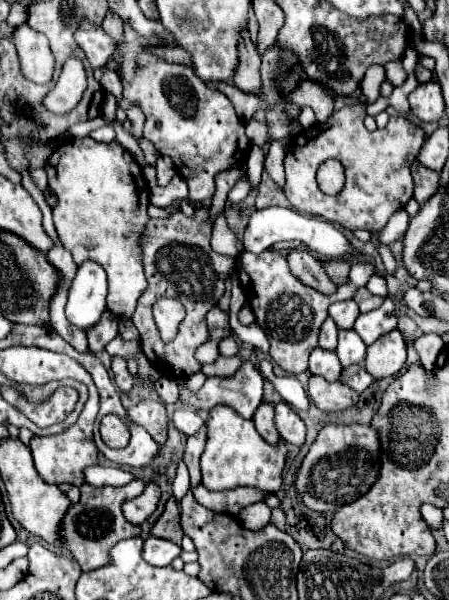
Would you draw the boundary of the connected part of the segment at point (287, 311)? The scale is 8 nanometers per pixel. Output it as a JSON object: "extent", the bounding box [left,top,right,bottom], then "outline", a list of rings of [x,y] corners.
{"extent":[237,249,375,373],"outline":[[[267,249],[259,255],[243,251],[237,257],[237,273],[239,281],[243,285],[243,291],[247,295],[247,301],[255,313],[255,323],[265,331],[271,349],[269,355],[277,365],[281,365],[287,373],[303,373],[307,371],[307,359],[309,353],[317,347],[317,335],[321,323],[327,319],[327,309],[335,301],[343,301],[353,297],[357,283],[367,285],[369,277],[373,275],[375,267],[369,261],[355,263],[349,273],[347,285],[339,287],[335,295],[323,295],[315,291],[313,287],[303,285],[295,275],[291,275],[291,269],[287,265],[287,257],[281,255],[279,251]]]}

